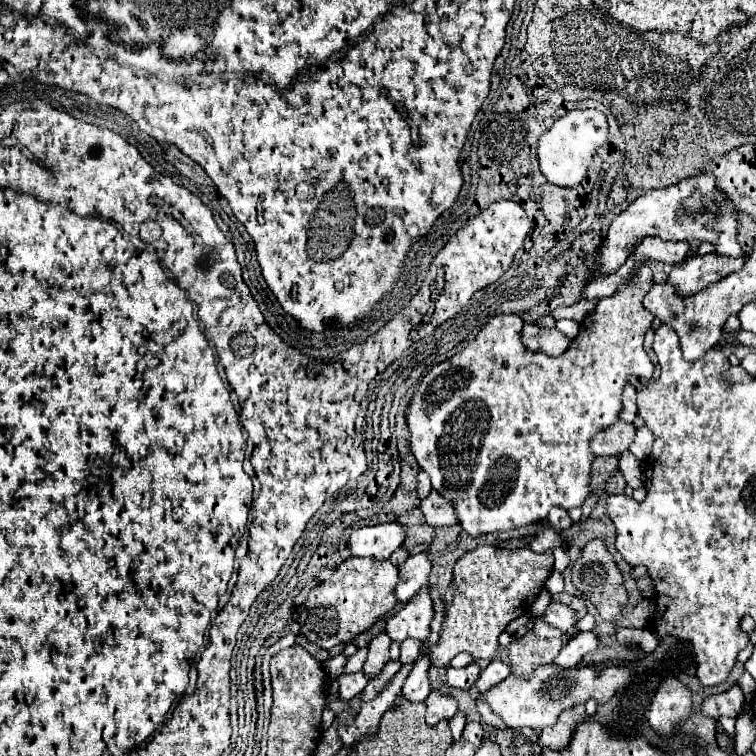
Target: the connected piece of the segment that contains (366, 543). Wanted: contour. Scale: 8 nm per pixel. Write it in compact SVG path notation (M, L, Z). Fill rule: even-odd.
M399 522L377 524L359 528L351 534L347 546L353 556L373 556L373 558L389 558L405 540L407 528Z

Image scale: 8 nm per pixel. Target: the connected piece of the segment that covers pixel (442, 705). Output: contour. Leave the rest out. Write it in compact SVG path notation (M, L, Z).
M431 690L431 694L425 700L427 704L427 724L435 726L443 718L453 718L457 712L457 700L441 690Z

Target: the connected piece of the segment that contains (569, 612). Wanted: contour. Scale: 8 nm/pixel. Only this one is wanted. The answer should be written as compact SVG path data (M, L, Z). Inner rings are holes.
M551 602L549 608L547 608L547 612L543 614L543 620L549 622L549 624L553 624L553 626L557 626L559 630L563 630L567 634L575 634L579 630L577 628L577 622L579 622L577 612L571 606L567 606L567 604Z

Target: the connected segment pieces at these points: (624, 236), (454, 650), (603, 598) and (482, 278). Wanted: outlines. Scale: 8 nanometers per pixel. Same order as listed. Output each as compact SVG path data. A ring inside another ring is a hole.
M697 174L679 180L673 186L649 190L639 196L625 212L621 212L609 226L605 242L595 254L587 256L587 264L597 270L597 274L615 272L625 264L627 256L645 236L659 236L663 240L705 240L715 246L717 254L743 256L737 242L737 208L719 192L715 176Z
M477 546L475 550L461 556L453 568L453 580L457 586L455 598L453 598L451 606L447 608L447 620L443 624L441 638L439 638L437 646L433 646L429 652L431 664L433 666L449 666L453 656L459 652L467 652L475 660L493 658L499 648L499 642L497 642L499 634L509 626L511 620L529 612L531 604L535 602L535 596L539 596L545 580L553 572L553 562L555 562L555 558L551 552L537 554L537 552L531 552L529 548L517 550L517 552L507 552L507 550L499 550L495 546Z
M605 540L587 542L583 548L583 556L573 562L571 572L573 572L573 584L581 590L581 594L585 594L585 598L591 600L591 604L599 610L599 616L609 622L617 620L617 612L621 612L627 606L629 594L623 586L623 574L615 564L611 552L607 550Z
M509 200L495 202L481 214L469 218L469 222L435 256L417 296L411 299L413 304L409 302L407 306L409 308L431 308L432 304L437 304L437 312L441 316L440 326L447 314L453 316L455 312L465 308L467 300L471 300L471 296L477 290L497 282L509 270L515 258L515 252L523 248L523 240L527 238L529 228L531 228L531 222L525 210L517 202L509 202ZM438 266L445 268L445 288L443 292L437 292L435 296L431 296L431 288L435 284Z

